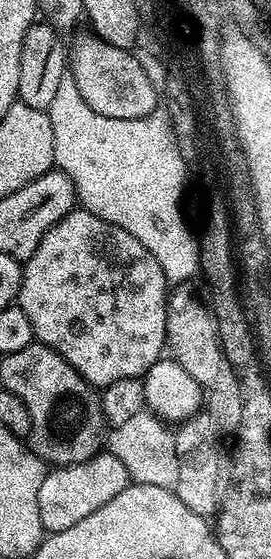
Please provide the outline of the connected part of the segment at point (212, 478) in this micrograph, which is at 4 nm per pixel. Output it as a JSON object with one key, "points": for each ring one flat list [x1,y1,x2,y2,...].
{"points":[[207,409,178,424,175,431,177,465,181,465,179,480,173,488,175,496,183,502,185,509,193,509,193,513,204,517,218,516,225,498,225,484,233,471,233,459,228,448,227,451,223,448,223,439,224,432,220,431,217,421,213,421]]}

